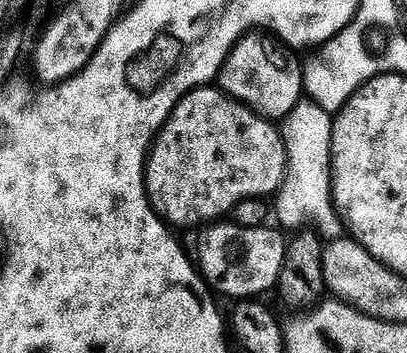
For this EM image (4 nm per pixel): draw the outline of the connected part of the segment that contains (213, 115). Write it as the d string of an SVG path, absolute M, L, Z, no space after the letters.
M207 86L189 92L154 137L146 162L146 193L150 196L151 206L167 225L175 229L190 228L193 224L205 225L229 217L245 200L273 197L285 177L286 148L281 131L265 116L259 116L217 87Z

